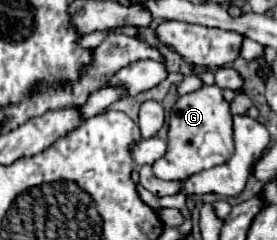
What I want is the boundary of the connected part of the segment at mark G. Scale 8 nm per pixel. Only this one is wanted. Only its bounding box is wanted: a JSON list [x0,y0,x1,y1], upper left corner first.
[152,85,234,181]

